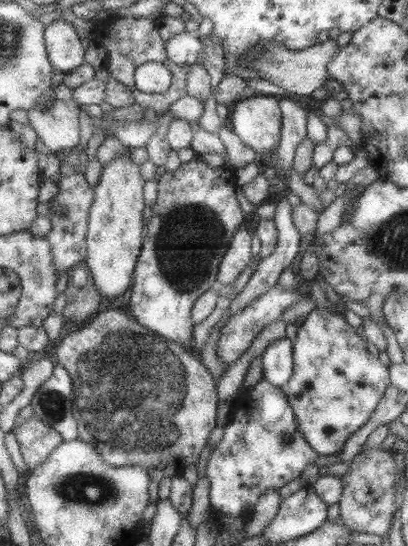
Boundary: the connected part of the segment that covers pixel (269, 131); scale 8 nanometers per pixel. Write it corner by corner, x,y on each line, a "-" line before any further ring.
257,93
231,104
227,120
244,145
257,153
274,151
279,144
281,111
278,97

